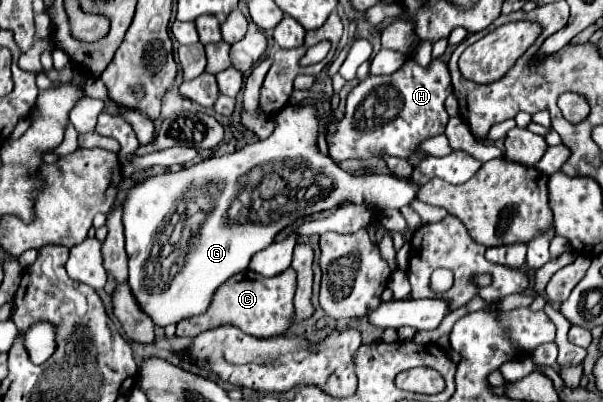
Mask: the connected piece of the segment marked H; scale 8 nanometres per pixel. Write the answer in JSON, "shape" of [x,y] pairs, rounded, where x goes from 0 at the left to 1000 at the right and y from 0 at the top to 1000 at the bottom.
{"shape":[[[678,147],[672,167],[652,187],[612,187],[575,241],[572,291],[546,301],[546,386],[556,400],[612,396],[632,391],[635,381],[675,396],[698,351],[738,326],[745,301],[738,246],[745,231],[748,192],[731,147],[718,147],[711,172]]]}

